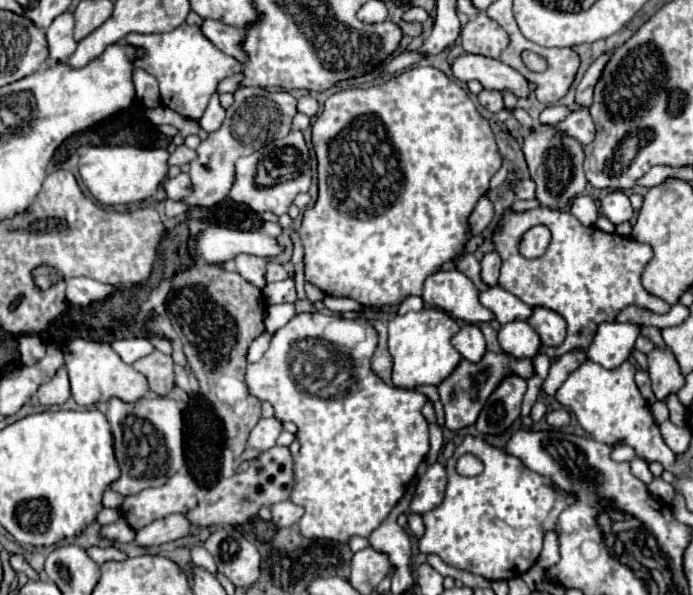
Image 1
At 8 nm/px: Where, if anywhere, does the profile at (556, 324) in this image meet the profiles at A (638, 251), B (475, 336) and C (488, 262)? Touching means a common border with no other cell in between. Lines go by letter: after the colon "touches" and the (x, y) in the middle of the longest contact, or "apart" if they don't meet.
A: touches (561, 317)
B: apart
C: apart

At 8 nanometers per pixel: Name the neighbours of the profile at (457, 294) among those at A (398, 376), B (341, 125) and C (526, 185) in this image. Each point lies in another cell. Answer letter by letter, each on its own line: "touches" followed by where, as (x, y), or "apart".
A: touches (442, 310)
B: touches (469, 278)
C: apart

